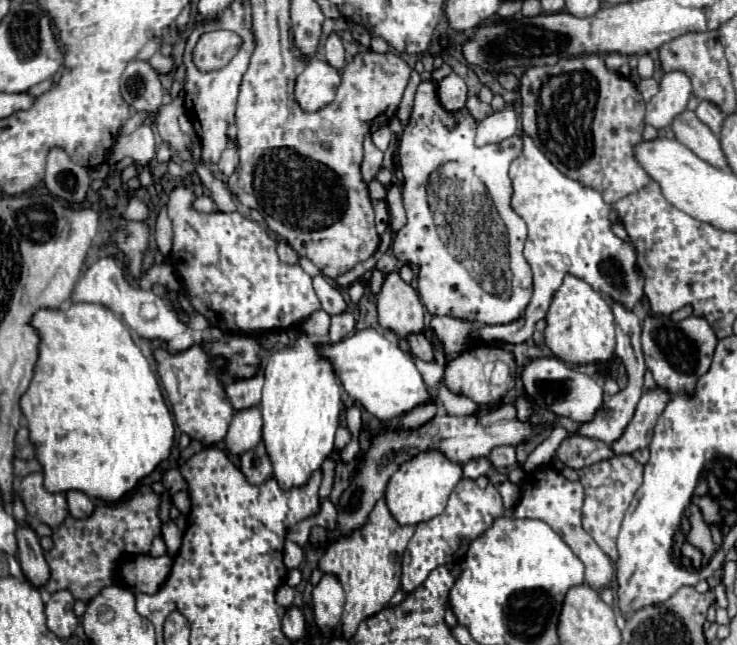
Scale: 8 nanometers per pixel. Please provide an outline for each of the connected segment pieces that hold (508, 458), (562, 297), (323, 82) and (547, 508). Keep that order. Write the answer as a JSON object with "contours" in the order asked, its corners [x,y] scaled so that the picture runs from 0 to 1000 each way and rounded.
{"contours":[[[[677,691],[664,704],[664,713],[672,726],[688,726],[701,716],[699,710],[699,695],[696,691]]],[[[767,428],[756,453],[750,456],[739,496],[742,496],[742,509],[737,515],[739,533],[758,558],[777,564],[813,564],[832,555],[834,502],[832,502],[829,474],[794,434],[783,428]]],[[[438,90],[418,93],[400,130],[400,155],[411,171],[427,174],[452,158],[463,116]]],[[[734,726],[734,729],[720,732],[715,738],[715,744],[710,747],[707,778],[701,788],[696,788],[693,797],[699,803],[729,803],[729,806],[742,809],[761,831],[761,837],[767,837],[767,843],[780,856],[780,862],[794,874],[794,884],[799,887],[799,896],[794,896],[794,902],[807,915],[818,915],[818,912],[829,909],[834,878],[832,878],[829,865],[810,847],[810,840],[788,816],[791,772],[794,772],[794,766],[791,766],[791,753],[786,744],[772,747],[758,729]]]]}

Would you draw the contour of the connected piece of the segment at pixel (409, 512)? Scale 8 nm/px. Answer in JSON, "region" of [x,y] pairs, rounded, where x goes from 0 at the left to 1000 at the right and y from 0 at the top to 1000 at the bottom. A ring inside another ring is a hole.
{"region":[[[571,701],[571,707],[560,707],[560,713],[552,713],[544,719],[544,726],[531,738],[522,772],[525,784],[533,797],[533,803],[541,812],[569,812],[577,806],[585,806],[588,800],[598,797],[604,791],[607,772],[620,753],[620,747],[628,741],[626,738],[626,719],[612,716],[604,710],[601,701]]]}

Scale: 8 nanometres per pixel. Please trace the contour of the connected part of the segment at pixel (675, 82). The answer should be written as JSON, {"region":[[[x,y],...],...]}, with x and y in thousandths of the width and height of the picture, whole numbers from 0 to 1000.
{"region":[[[924,109],[900,112],[897,136],[878,161],[875,189],[889,198],[908,195],[913,183],[932,167],[935,149],[938,149],[938,124],[929,112]]]}

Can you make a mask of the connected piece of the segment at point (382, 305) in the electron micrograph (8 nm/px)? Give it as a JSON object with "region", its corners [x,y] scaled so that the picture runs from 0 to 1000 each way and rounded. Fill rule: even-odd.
{"region":[[[539,422],[522,428],[520,447],[512,456],[512,481],[514,502],[541,521],[552,521],[558,515],[574,512],[577,478],[566,450],[547,437]]]}

